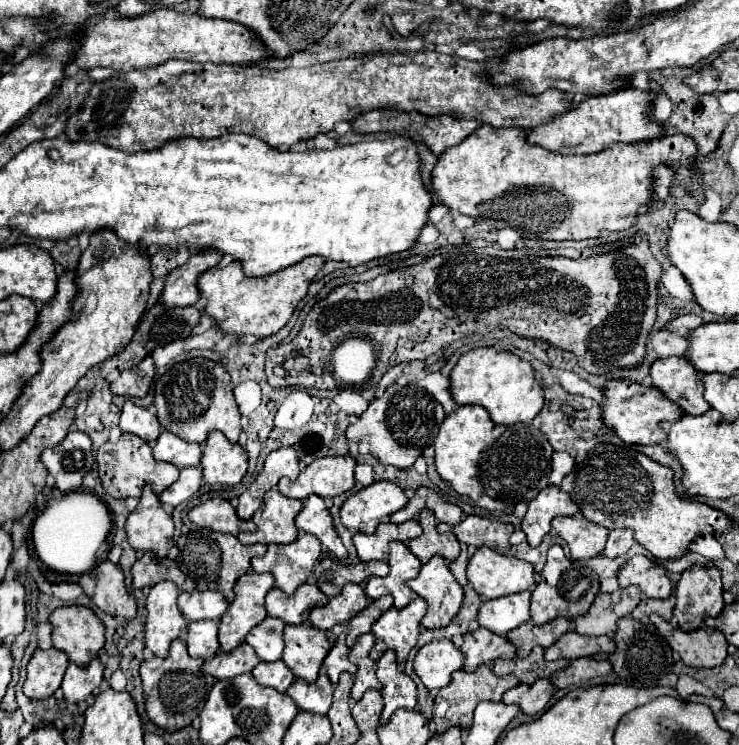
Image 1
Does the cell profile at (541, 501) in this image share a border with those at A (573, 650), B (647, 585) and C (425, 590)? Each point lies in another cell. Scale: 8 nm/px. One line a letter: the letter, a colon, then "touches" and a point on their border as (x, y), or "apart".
A: apart
B: apart
C: apart

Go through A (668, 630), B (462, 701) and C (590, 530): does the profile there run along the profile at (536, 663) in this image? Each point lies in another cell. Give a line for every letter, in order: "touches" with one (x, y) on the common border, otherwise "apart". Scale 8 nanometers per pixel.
A: apart
B: touches (515, 677)
C: apart

